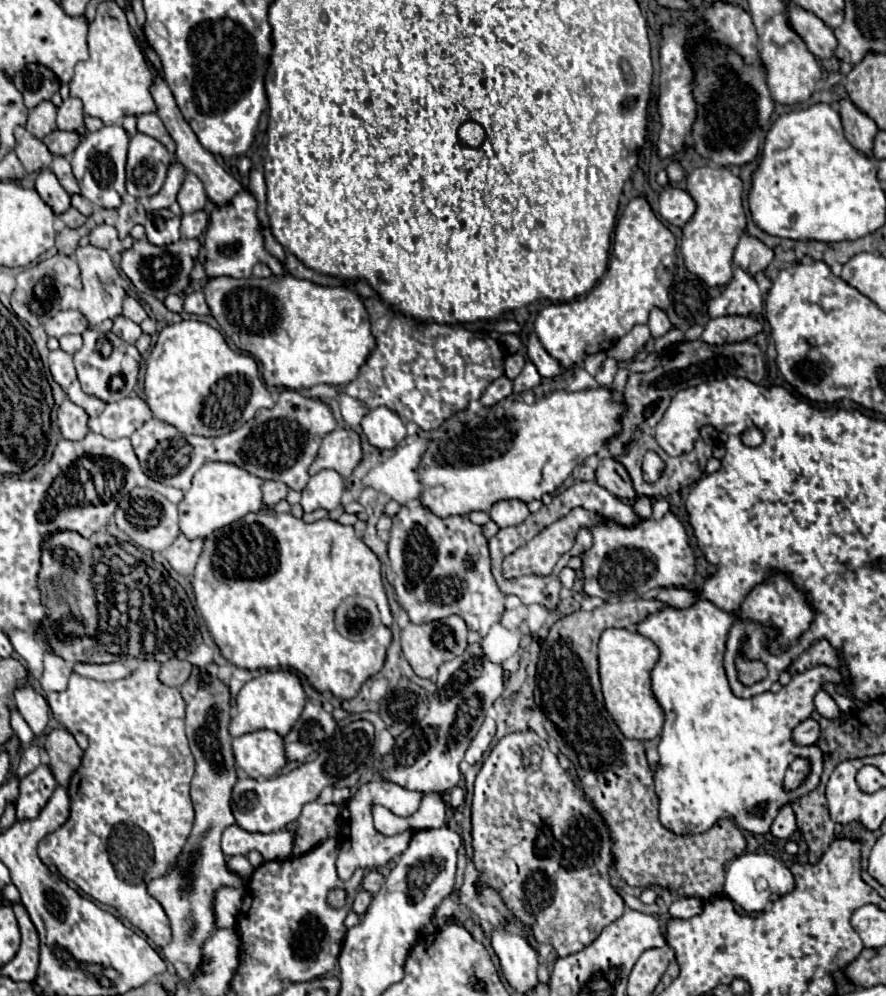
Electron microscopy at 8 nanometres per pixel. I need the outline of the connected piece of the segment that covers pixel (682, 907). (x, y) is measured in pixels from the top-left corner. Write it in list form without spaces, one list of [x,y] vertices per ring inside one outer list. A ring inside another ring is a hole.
[[[680,898],[672,902],[670,916],[672,918],[692,918],[692,916],[702,914],[702,910],[704,910],[704,902],[700,898]]]

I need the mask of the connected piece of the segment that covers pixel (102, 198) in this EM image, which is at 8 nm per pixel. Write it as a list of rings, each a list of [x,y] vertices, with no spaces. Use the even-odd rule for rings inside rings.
[[[102,126],[96,132],[86,132],[72,154],[72,172],[78,180],[80,194],[88,198],[92,204],[102,208],[116,208],[120,206],[120,196],[126,192],[124,182],[124,166],[126,166],[126,152],[128,152],[128,132],[118,126]]]

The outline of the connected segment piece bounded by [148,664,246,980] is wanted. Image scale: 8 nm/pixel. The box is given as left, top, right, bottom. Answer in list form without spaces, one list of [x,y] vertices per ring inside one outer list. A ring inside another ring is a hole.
[[[210,664],[204,670],[194,668],[192,676],[180,688],[186,700],[186,736],[190,740],[190,750],[196,758],[196,774],[192,778],[192,802],[196,810],[194,828],[190,838],[178,858],[178,864],[164,878],[152,880],[148,892],[162,904],[164,912],[172,924],[172,942],[162,950],[166,960],[170,960],[180,978],[190,980],[198,960],[202,960],[202,940],[214,930],[214,916],[210,916],[210,896],[214,888],[222,884],[246,884],[240,876],[234,876],[226,868],[226,860],[220,848],[222,830],[234,824],[230,812],[230,794],[236,784],[236,766],[232,754],[232,736],[228,732],[232,718],[232,696],[228,686],[218,678],[218,666]]]

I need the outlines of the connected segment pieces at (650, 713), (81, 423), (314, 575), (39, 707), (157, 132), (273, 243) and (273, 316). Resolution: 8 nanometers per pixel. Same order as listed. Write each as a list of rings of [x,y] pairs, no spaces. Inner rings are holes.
[[[612,628],[606,630],[600,638],[598,644],[598,664],[600,664],[600,682],[602,682],[602,692],[604,692],[604,704],[616,726],[626,738],[636,738],[636,740],[654,740],[660,736],[662,726],[664,726],[664,710],[658,704],[658,700],[652,694],[652,684],[650,684],[650,674],[660,658],[658,646],[630,630],[622,628]]]
[[[64,400],[64,404],[58,408],[58,426],[66,440],[82,440],[86,434],[90,434],[86,410],[70,400]]]
[[[260,510],[236,520],[204,540],[204,550],[192,574],[196,604],[206,620],[208,632],[218,644],[222,656],[238,668],[292,668],[302,672],[318,692],[332,692],[336,698],[354,698],[366,678],[376,674],[390,646],[392,614],[380,578],[380,562],[370,548],[356,536],[352,526],[324,518],[304,522],[290,512]],[[352,594],[376,600],[382,614],[382,626],[372,640],[350,642],[334,628],[336,606]]]
[[[28,686],[14,692],[14,702],[18,712],[34,732],[34,744],[40,750],[46,750],[42,744],[42,732],[44,732],[44,722],[48,722],[48,704],[42,702],[42,696]]]
[[[154,112],[140,114],[140,116],[138,116],[138,132],[142,132],[142,134],[148,134],[148,136],[156,138],[158,142],[162,142],[162,144],[168,148],[168,152],[170,152],[170,154],[174,154],[176,144],[174,144],[174,140],[170,138],[170,134],[166,132],[166,128],[164,128],[162,120],[160,120]]]
[[[264,228],[264,240],[266,240],[266,248],[270,254],[274,254],[282,264],[284,264],[284,248],[278,244],[278,240],[272,236],[270,228]]]
[[[290,274],[286,276],[268,276],[268,278],[256,278],[256,276],[250,276],[250,278],[210,278],[206,282],[206,288],[204,288],[204,296],[206,296],[206,302],[208,302],[208,308],[212,312],[212,316],[216,318],[216,322],[220,324],[220,328],[224,330],[226,336],[232,338],[232,342],[248,352],[250,356],[258,358],[264,366],[264,380],[266,384],[270,386],[282,386],[282,388],[290,388],[290,390],[304,390],[304,388],[312,388],[312,386],[318,386],[318,384],[330,384],[330,386],[340,386],[340,384],[350,384],[358,378],[358,370],[360,366],[368,360],[370,352],[374,352],[374,336],[372,336],[372,328],[370,328],[370,316],[368,316],[368,310],[360,298],[360,294],[348,286],[320,286],[316,282],[310,282],[310,280],[300,280],[300,278],[294,278]]]

